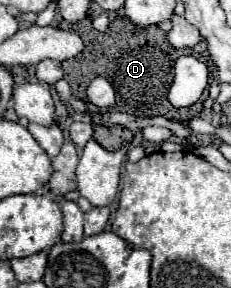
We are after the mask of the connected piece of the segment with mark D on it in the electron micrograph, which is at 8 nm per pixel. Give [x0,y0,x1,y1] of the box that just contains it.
[60,18,202,122]

